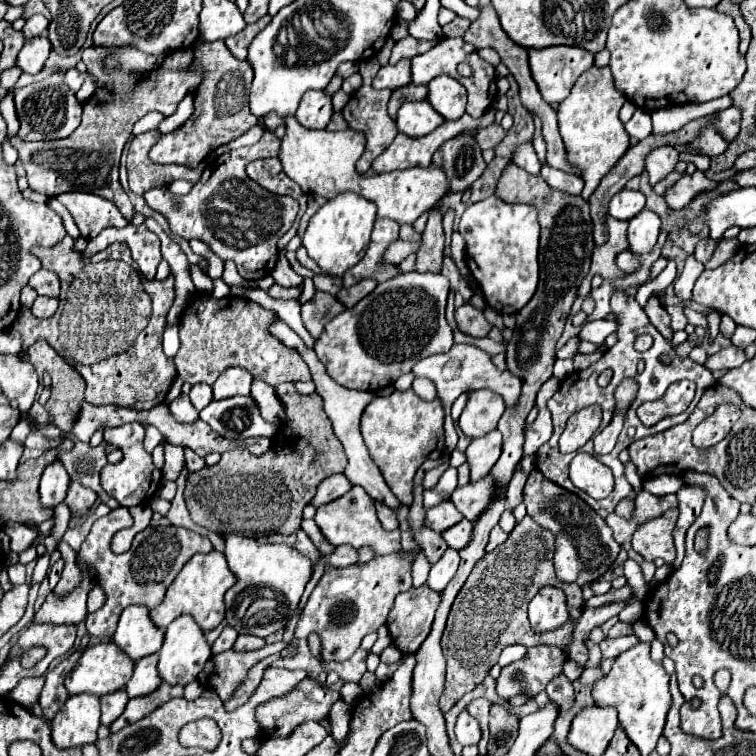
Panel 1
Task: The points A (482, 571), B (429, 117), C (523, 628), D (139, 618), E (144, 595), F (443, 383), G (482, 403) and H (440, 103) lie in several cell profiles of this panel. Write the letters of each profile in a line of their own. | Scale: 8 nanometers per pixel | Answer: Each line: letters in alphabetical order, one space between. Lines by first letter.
A C
B
D
E
F
G
H

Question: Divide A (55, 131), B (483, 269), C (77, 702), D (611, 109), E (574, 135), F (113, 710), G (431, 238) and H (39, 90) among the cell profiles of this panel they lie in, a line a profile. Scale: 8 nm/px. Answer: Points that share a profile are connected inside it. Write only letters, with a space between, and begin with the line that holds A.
A H
B
C
D E
F
G

